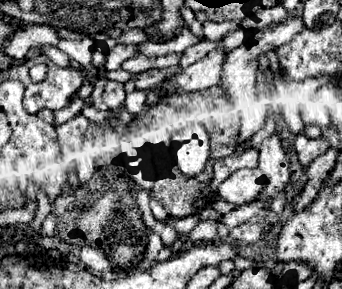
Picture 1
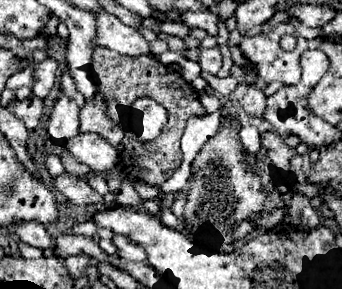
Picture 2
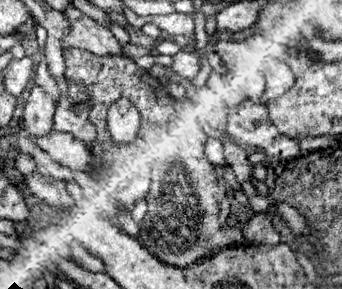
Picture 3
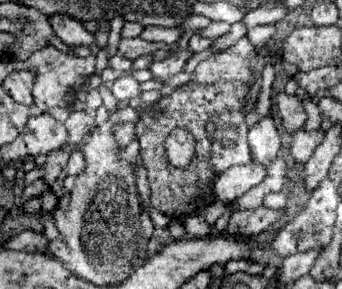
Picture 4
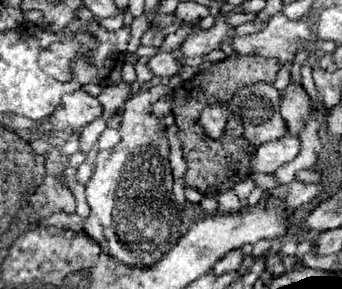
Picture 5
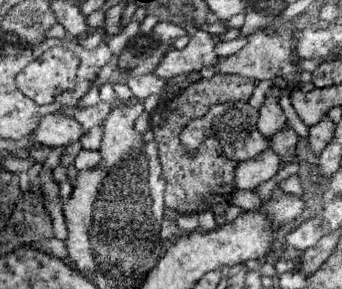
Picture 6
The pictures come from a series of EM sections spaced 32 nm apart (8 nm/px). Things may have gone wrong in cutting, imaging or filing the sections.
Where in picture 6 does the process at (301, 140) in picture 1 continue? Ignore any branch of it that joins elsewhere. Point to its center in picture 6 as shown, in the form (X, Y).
(320, 135)

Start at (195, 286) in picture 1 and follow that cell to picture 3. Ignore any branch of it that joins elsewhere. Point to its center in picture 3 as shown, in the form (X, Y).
(88, 262)

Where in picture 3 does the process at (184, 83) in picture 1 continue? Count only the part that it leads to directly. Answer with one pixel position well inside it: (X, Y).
(82, 33)

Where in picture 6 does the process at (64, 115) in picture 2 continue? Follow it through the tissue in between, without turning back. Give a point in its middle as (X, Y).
(271, 116)

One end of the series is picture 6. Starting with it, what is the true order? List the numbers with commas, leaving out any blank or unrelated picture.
6, 5, 4, 3, 2, 1

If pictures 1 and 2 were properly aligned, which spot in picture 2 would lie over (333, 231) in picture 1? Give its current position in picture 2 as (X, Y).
(1, 194)

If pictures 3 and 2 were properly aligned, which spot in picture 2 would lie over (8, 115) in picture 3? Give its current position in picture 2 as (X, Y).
(33, 117)

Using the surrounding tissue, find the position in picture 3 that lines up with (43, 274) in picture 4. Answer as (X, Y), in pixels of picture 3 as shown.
(237, 265)

